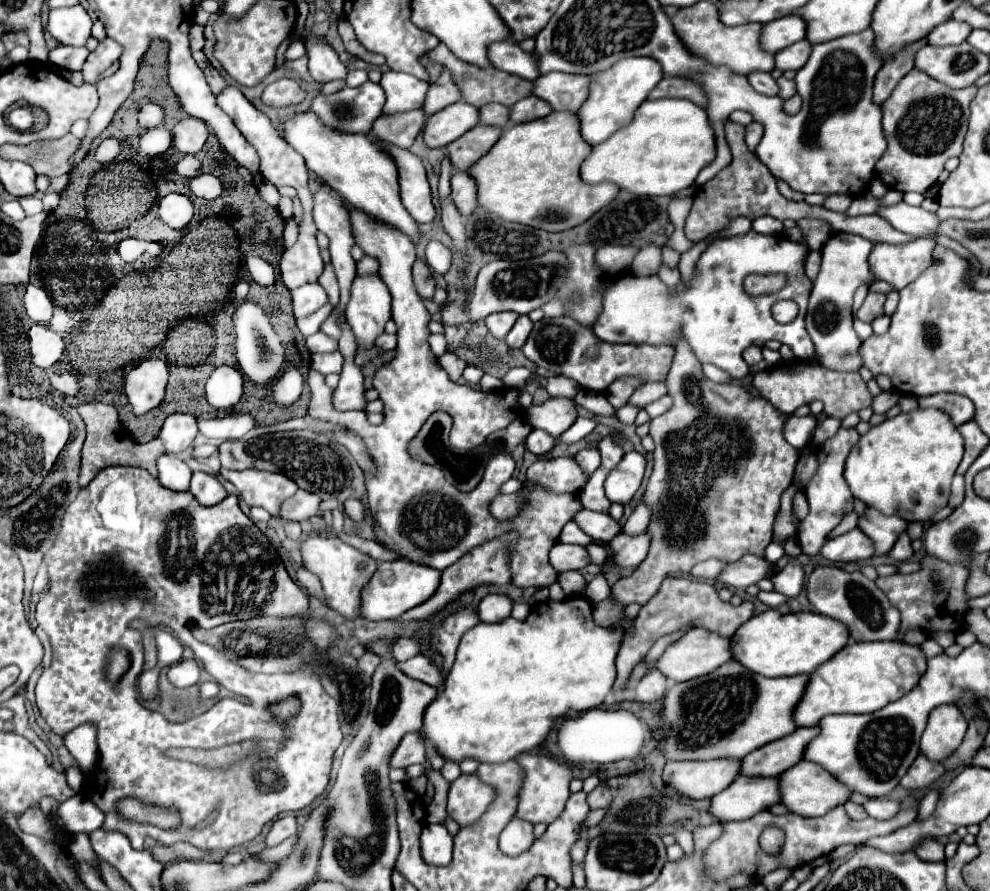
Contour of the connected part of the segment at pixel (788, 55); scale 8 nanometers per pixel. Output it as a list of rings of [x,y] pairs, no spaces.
[[[802,39],[802,41],[798,41],[798,43],[794,43],[794,45],[790,45],[790,47],[782,49],[782,51],[778,51],[778,53],[774,55],[776,69],[780,69],[780,71],[786,71],[786,69],[798,71],[798,69],[808,61],[810,49],[812,49],[812,45],[810,45],[806,39]]]

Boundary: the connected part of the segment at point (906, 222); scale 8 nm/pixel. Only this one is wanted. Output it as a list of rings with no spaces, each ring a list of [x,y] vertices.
[[[898,203],[894,207],[884,207],[878,211],[894,229],[908,233],[912,237],[936,237],[936,229],[940,219],[936,213],[926,211],[922,207],[912,207],[908,203]]]

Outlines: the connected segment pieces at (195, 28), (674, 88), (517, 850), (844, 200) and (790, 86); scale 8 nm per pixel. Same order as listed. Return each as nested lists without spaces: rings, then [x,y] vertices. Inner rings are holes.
[[[194,23],[190,27],[189,40],[190,40],[191,51],[202,50],[205,44],[205,38],[203,32],[204,32],[204,27],[199,24]]]
[[[664,77],[648,95],[650,101],[664,99],[664,97],[690,99],[696,105],[700,105],[702,109],[708,107],[708,97],[706,97],[702,85],[698,85],[696,81],[690,81],[690,79],[682,79],[682,77]]]
[[[512,817],[504,831],[500,833],[500,849],[510,857],[528,851],[530,845],[534,843],[532,829],[534,825],[530,821],[520,821],[520,817]]]
[[[830,195],[830,197],[824,201],[824,207],[826,207],[826,209],[832,209],[832,211],[848,211],[852,199],[854,199],[852,195]]]
[[[780,77],[780,79],[777,80],[777,84],[780,85],[780,97],[782,97],[782,99],[788,99],[790,95],[796,95],[796,83],[794,80]]]

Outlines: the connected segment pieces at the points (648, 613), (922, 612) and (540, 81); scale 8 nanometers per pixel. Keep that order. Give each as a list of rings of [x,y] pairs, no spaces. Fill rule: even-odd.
[[[666,577],[658,589],[658,593],[644,605],[644,609],[638,613],[634,627],[624,633],[616,657],[616,669],[618,677],[614,683],[616,691],[624,689],[624,683],[632,671],[634,665],[638,665],[648,649],[664,635],[676,633],[684,627],[702,627],[702,629],[712,629],[712,633],[720,633],[722,637],[730,637],[742,623],[746,623],[754,615],[754,603],[744,601],[740,607],[734,607],[730,603],[724,603],[718,597],[718,591],[714,585],[698,579],[688,579],[688,577]]]
[[[924,555],[922,557],[922,569],[912,575],[890,575],[890,577],[878,577],[876,585],[888,595],[892,605],[900,611],[902,615],[902,633],[910,627],[918,629],[948,629],[948,631],[960,631],[964,625],[964,615],[966,615],[966,593],[964,585],[968,579],[968,571],[962,567],[946,565],[944,561]],[[932,577],[938,577],[942,581],[942,591],[936,591],[936,585],[932,585]]]
[[[548,73],[532,81],[536,97],[550,103],[554,111],[572,111],[572,113],[576,113],[578,107],[588,97],[588,83],[590,77],[568,73]]]

